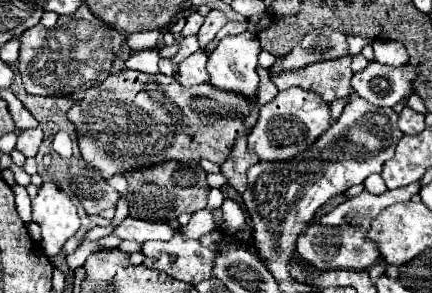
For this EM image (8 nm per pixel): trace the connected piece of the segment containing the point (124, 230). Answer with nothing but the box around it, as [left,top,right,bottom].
[112,218,174,242]

